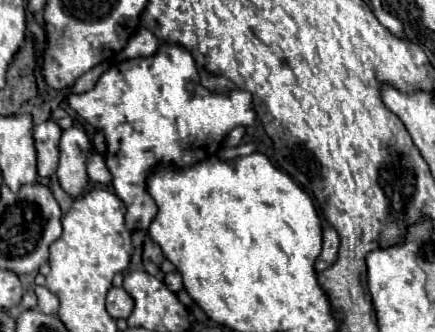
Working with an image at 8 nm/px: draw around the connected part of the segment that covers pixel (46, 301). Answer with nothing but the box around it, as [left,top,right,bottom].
[35,286,59,314]

